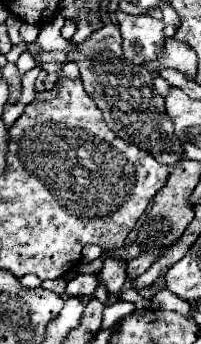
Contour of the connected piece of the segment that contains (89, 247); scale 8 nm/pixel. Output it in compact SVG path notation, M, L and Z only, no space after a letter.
M87 244L82 249L82 263L90 263L103 254L103 250L95 244Z

